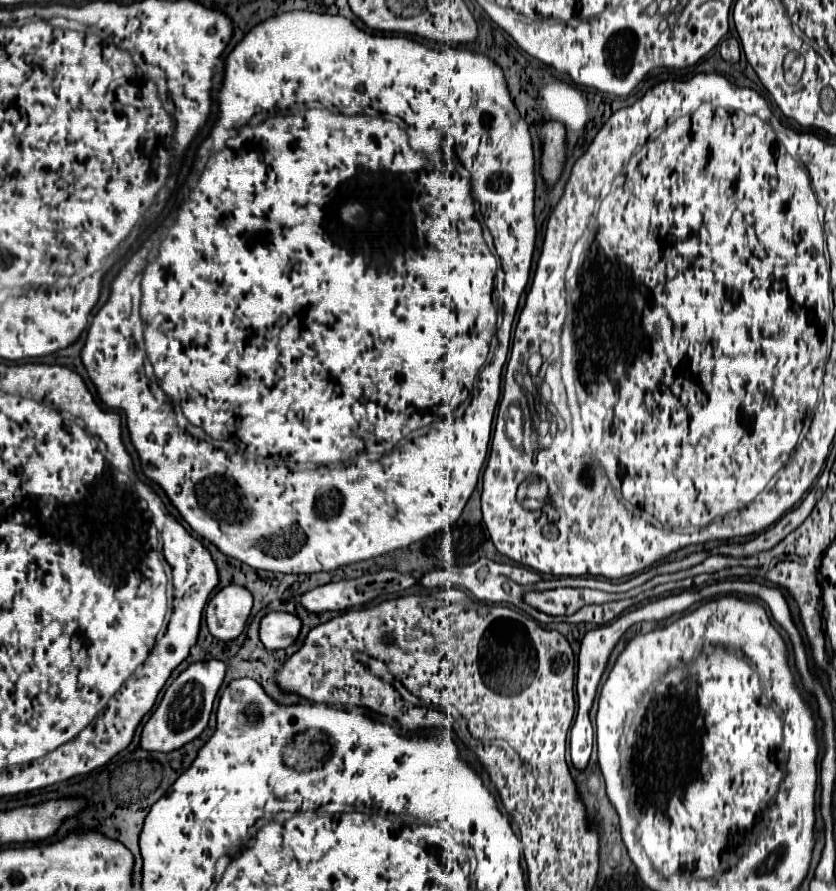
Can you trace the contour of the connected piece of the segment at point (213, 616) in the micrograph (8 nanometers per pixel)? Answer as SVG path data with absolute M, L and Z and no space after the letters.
M240 585L220 589L206 607L210 633L220 641L234 641L242 635L252 611L252 593Z

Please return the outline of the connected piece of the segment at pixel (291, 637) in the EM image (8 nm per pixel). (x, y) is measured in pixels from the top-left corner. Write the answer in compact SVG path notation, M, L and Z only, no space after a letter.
M268 613L260 623L260 641L266 649L290 647L302 629L302 621L292 613Z

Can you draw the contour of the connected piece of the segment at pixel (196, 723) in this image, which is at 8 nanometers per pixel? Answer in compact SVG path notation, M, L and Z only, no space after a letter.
M218 659L198 661L198 663L192 663L186 671L182 671L174 679L174 683L166 689L158 709L152 713L152 717L144 725L142 739L140 739L142 749L168 753L168 751L180 749L182 745L196 739L208 725L210 711L212 711L214 699L218 695L218 689L222 687L224 675L226 675L226 663L218 661Z

